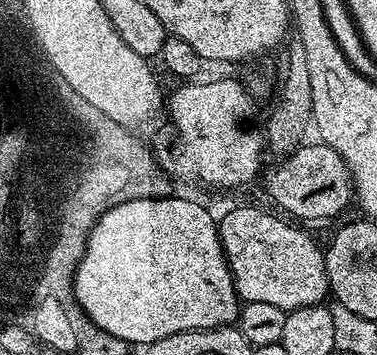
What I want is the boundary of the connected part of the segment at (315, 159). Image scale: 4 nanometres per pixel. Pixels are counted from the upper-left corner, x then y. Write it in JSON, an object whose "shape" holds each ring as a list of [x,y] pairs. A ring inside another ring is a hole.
{"shape":[[[321,143],[301,146],[288,157],[283,158],[278,167],[266,175],[266,189],[273,201],[286,212],[312,221],[334,217],[342,212],[353,194],[353,181],[343,157]]]}

